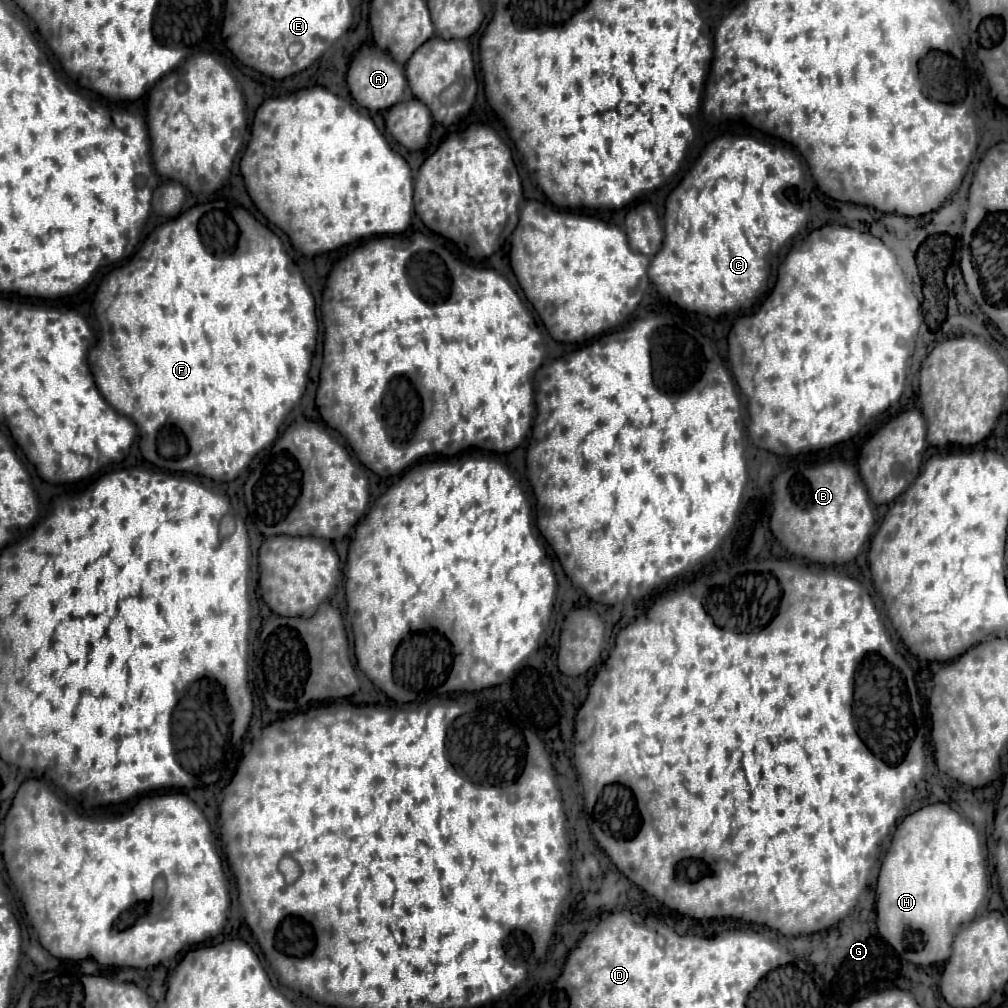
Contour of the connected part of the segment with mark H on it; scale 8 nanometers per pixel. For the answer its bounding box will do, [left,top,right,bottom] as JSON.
[876,803,988,965]

